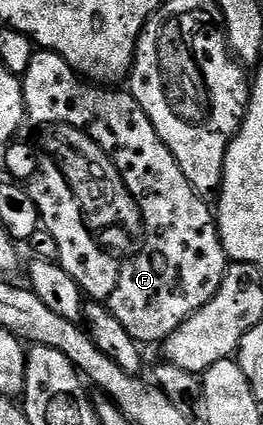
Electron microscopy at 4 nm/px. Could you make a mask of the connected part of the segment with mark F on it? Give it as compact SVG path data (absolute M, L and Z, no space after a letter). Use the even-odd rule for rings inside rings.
M37 51L33 55L33 59L29 63L29 71L23 73L21 80L23 82L25 125L28 130L31 128L31 145L36 149L35 165L39 168L39 174L31 182L26 182L25 188L37 207L42 228L47 229L49 235L53 235L53 239L57 239L59 248L57 263L62 269L69 271L69 275L73 275L79 288L92 302L104 305L118 319L121 327L125 327L129 331L129 335L134 341L161 343L166 337L173 335L173 331L177 331L177 327L181 327L181 323L185 323L187 317L192 317L194 313L201 311L201 307L205 307L205 303L209 303L209 299L213 299L213 295L217 295L217 287L221 287L223 277L227 274L229 258L219 238L217 217L212 206L210 209L207 206L208 202L193 191L193 187L189 183L189 179L185 179L177 159L173 159L169 147L165 147L165 143L157 135L149 115L145 115L145 111L130 91L114 93L116 91L114 88L88 83L71 68L69 63L65 63L65 59L61 59L61 55L46 51ZM115 176L119 176L123 180L123 189L135 200L139 213L117 213L115 215L99 213L99 204L102 203L103 197L91 186L91 181L97 180L98 177L107 181L110 177Z

